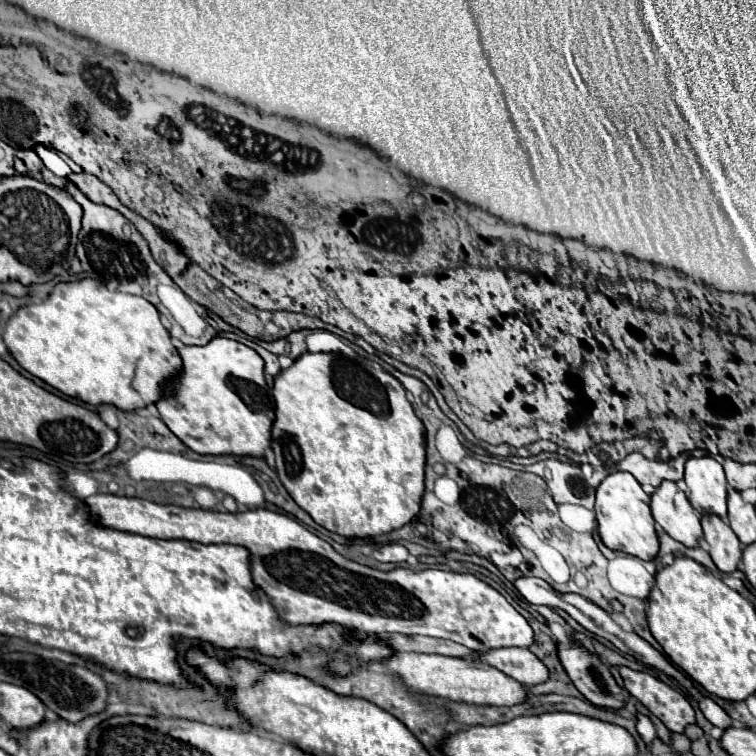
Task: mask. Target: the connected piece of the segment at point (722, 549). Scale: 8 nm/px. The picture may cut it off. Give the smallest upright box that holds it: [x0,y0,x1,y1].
[703,515,743,573]

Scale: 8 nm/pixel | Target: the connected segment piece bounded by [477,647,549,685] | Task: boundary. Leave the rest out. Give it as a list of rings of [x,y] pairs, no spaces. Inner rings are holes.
[[[507,647],[501,651],[485,651],[477,659],[487,661],[523,685],[539,685],[549,679],[549,669],[529,649]]]

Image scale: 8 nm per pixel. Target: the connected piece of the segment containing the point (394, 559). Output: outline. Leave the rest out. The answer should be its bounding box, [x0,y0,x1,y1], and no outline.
[373,543,409,563]

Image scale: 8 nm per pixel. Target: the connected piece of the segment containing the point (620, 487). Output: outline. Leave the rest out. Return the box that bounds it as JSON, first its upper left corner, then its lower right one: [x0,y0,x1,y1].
[595,471,659,561]

